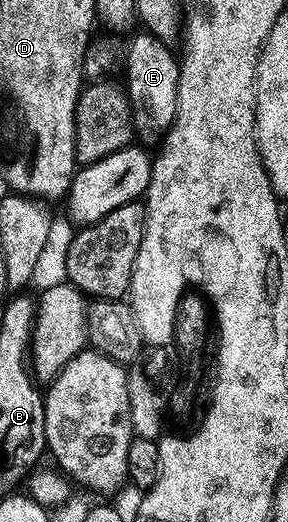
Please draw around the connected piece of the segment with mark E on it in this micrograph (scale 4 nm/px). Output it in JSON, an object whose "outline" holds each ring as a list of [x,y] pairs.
{"outline":[[[147,31],[134,36],[126,47],[126,89],[130,98],[131,121],[140,138],[159,136],[173,124],[179,69],[167,44]]]}

